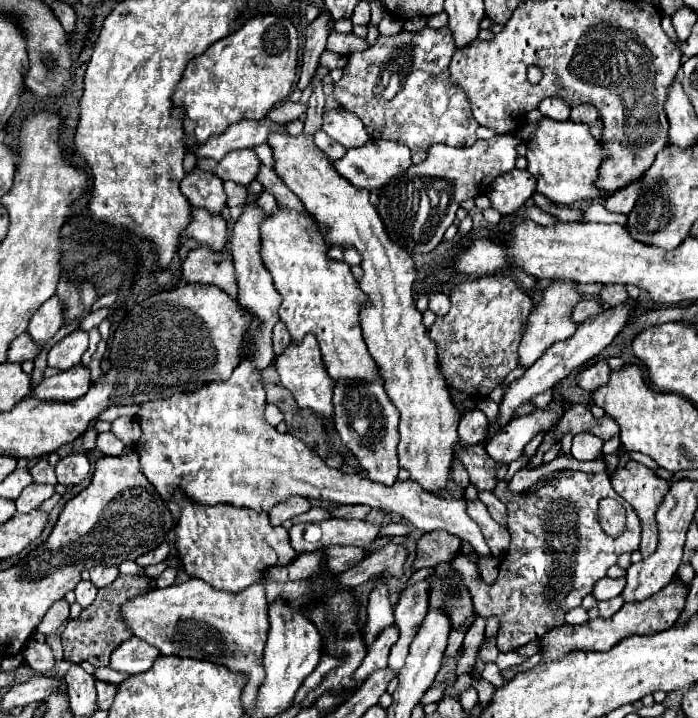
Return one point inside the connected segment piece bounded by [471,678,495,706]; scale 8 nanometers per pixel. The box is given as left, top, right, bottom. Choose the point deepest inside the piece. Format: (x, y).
(485, 690)

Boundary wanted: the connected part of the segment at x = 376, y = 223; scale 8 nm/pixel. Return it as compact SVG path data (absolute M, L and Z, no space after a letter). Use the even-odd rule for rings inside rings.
M273 132L267 144L273 148L275 156L273 170L305 204L307 212L319 224L327 246L355 248L363 258L361 268L365 274L359 286L367 294L369 304L361 312L361 328L367 350L383 374L385 392L401 412L399 466L427 492L439 494L447 486L453 446L459 440L457 424L461 416L449 398L449 388L439 370L437 346L427 336L421 312L415 308L415 262L387 236L379 212L371 204L371 194L343 180L339 172L335 172L331 160L315 148L311 136Z

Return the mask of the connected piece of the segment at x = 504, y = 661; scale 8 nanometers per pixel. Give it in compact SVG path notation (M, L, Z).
M505 652L505 654L499 654L499 658L495 660L495 664L499 666L499 670L505 670L509 666L515 666L515 664L521 664L525 658L513 654L513 652Z

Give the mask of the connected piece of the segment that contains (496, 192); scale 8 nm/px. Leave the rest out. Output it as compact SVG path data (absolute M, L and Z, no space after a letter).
M511 170L495 178L495 182L489 188L489 200L491 208L495 208L499 214L509 216L515 214L525 200L531 198L535 192L535 178L527 170Z

